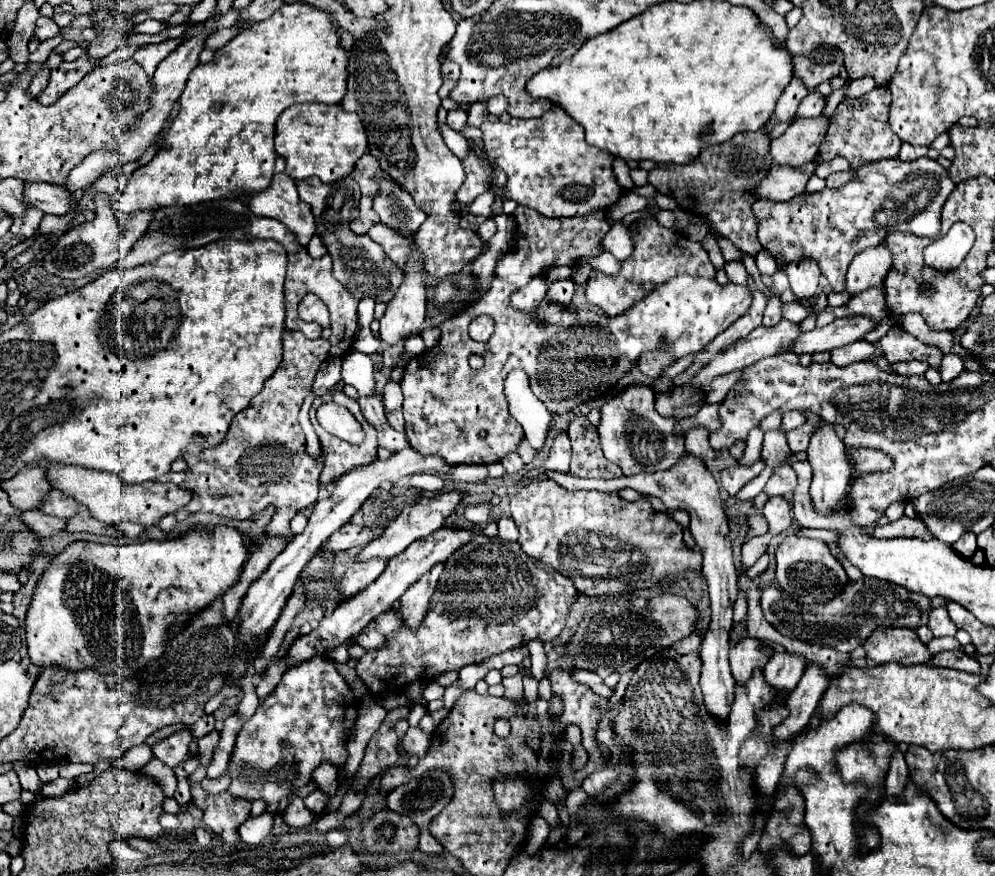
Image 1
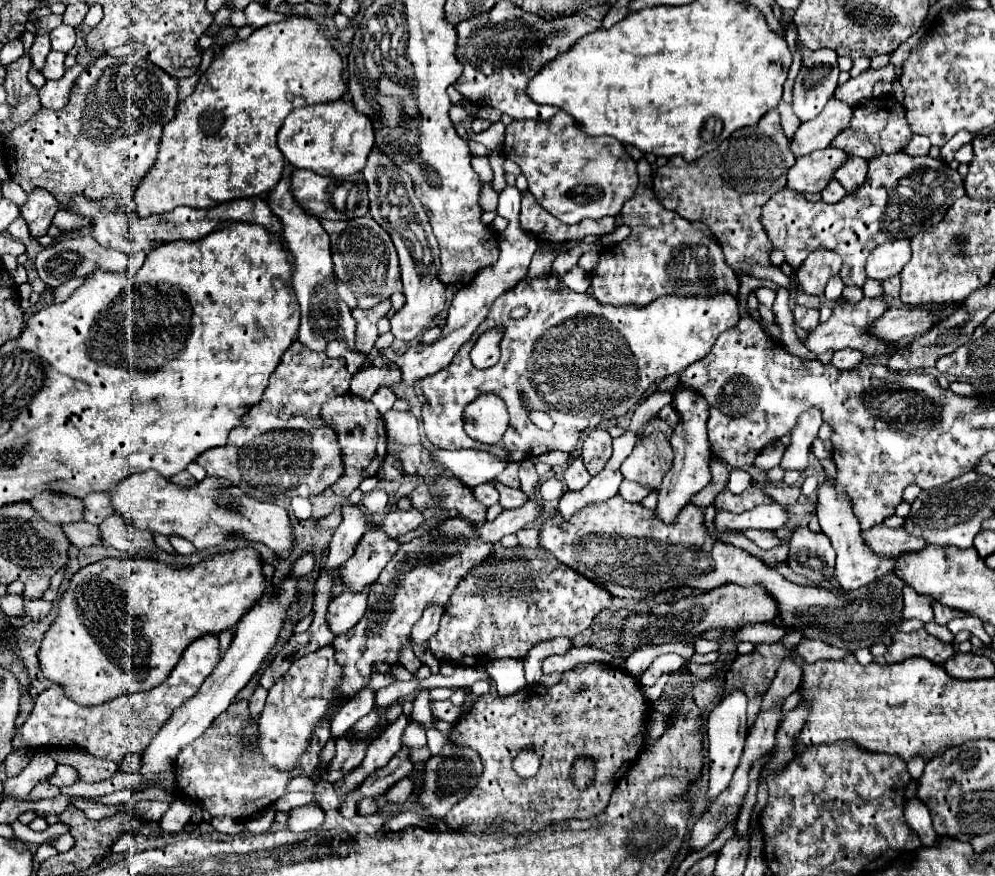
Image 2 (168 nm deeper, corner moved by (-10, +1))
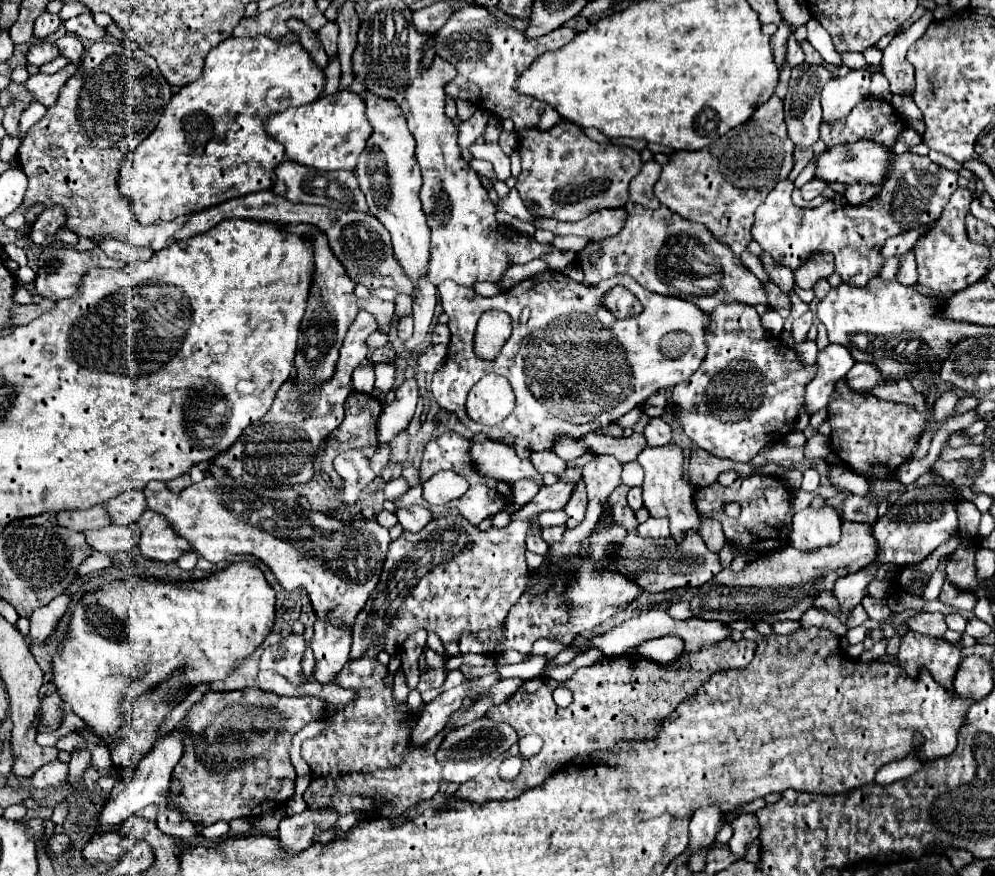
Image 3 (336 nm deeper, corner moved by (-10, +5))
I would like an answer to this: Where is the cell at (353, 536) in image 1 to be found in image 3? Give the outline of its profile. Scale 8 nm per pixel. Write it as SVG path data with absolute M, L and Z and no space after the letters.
M411 505L411 507L405 507L405 509L397 509L395 515L397 515L401 527L405 531L411 531L411 533L417 533L421 527L425 527L433 519L431 511L421 507L421 505Z

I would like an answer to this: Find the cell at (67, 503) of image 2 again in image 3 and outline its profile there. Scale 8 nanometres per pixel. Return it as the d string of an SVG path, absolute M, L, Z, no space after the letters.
M93 505L89 509L77 509L77 511L59 511L55 517L61 527L69 527L73 531L99 529L111 523L107 519L107 511L103 505Z

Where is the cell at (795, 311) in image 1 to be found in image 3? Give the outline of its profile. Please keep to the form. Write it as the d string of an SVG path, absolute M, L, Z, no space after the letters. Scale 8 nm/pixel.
M811 311L803 313L799 319L793 321L793 337L795 337L795 343L801 343L807 337L807 331L811 329L811 325L813 325L813 313Z

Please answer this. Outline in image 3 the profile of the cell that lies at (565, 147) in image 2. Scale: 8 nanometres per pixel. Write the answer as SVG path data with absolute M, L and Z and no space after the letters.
M561 119L555 127L543 131L537 127L519 131L517 147L523 171L517 177L517 191L525 203L539 203L543 217L559 221L579 221L597 209L617 209L627 203L631 179L643 163L637 151L625 145L601 145L591 141L581 127Z

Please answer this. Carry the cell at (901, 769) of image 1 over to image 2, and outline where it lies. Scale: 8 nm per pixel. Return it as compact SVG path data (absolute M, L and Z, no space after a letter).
M911 781L907 787L907 803L905 803L905 819L907 823L911 823L911 827L917 831L917 835L921 837L923 847L935 847L937 845L937 833L931 827L931 817L929 817L929 809L919 803L915 799L915 789L917 783Z

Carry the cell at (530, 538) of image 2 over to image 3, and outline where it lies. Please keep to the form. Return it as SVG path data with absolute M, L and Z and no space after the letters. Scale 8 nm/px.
M529 533L527 535L527 549L533 553L539 553L539 555L545 555L549 551L549 545L541 539L539 533Z

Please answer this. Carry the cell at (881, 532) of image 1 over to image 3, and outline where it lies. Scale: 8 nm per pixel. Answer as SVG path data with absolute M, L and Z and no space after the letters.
M843 523L841 541L835 547L823 547L823 551L795 551L793 547L781 547L765 557L759 557L747 565L741 573L725 569L715 579L703 585L703 591L691 601L691 617L717 619L721 623L747 621L797 621L809 607L813 597L823 589L833 589L835 579L873 563L879 555L879 545L873 537L873 527L867 523Z

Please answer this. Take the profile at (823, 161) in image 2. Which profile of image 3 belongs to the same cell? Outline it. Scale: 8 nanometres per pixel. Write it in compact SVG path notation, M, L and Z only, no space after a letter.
M855 141L845 145L835 145L831 149L825 149L817 161L815 161L815 177L831 183L883 183L883 171L887 171L887 159L891 159L891 151L885 147L877 147L877 143L871 141Z

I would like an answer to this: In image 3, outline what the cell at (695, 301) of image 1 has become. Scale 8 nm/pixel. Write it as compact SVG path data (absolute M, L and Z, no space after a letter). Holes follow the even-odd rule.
M543 271L535 277L517 283L507 291L501 291L495 297L475 295L471 287L455 285L453 281L445 281L437 289L441 293L443 309L451 319L449 321L451 343L449 343L449 355L445 359L445 365L439 371L435 371L431 381L433 399L441 405L441 409L457 413L457 417L463 421L463 425L467 425L473 431L473 435L483 433L489 437L489 441L497 441L509 447L523 447L529 451L551 451L559 437L583 439L591 431L605 429L617 419L621 419L627 411L631 411L637 403L651 397L653 393L661 393L667 387L673 387L675 383L689 379L699 369L707 353L705 333L707 333L707 325L711 323L709 313L701 311L697 305L689 301L645 291L629 275L615 275L599 283L599 287L587 287L571 281L559 271ZM617 285L623 285L639 299L639 303L643 305L643 311L639 315L619 319L601 305L603 295ZM523 307L531 309L531 317L525 325L519 323L519 315ZM487 309L507 311L513 319L513 333L495 361L481 361L473 353L475 327L479 317ZM487 373L497 373L507 377L517 397L517 405L513 413L503 423L491 429L483 429L477 423L471 423L471 419L467 419L465 413L467 393Z

